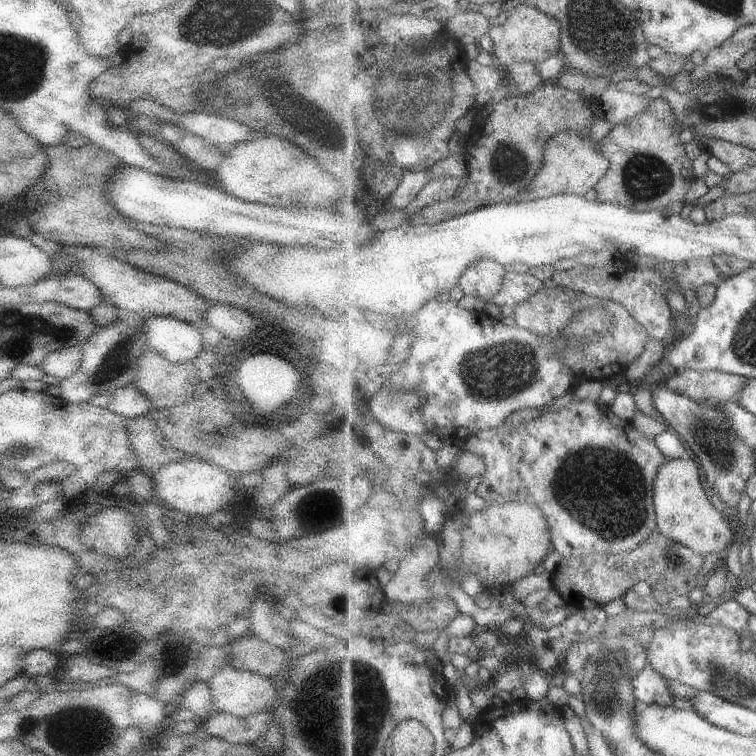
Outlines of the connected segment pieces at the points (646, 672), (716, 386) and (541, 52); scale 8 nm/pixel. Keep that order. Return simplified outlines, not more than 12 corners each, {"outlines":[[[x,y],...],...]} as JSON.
{"outlines":[[[653,666],[631,683],[637,700],[672,706],[670,681]],[[682,369],[665,385],[698,402],[728,402],[751,378]],[[523,2],[489,35],[502,68],[563,50],[561,20]]]}

